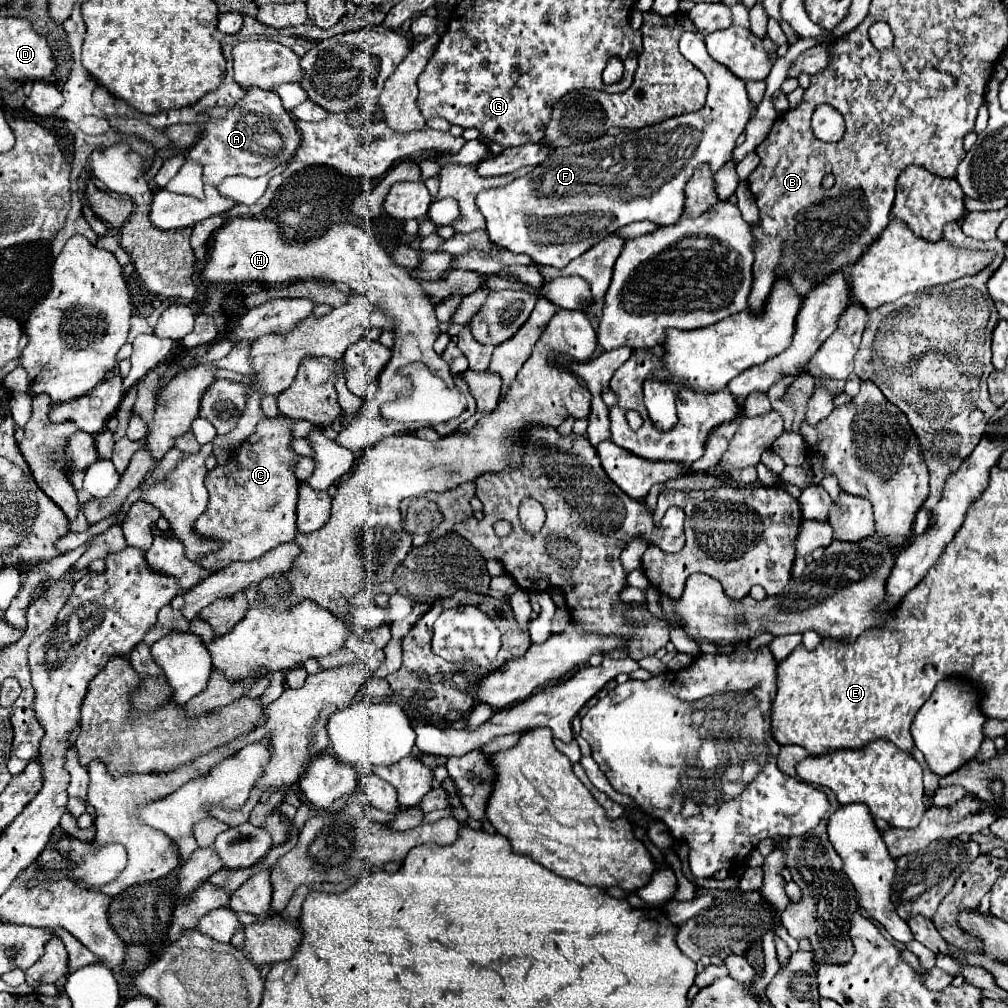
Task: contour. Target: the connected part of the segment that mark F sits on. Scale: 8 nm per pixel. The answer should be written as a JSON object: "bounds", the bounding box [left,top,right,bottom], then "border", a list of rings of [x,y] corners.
{"bounds":[477,32,753,268],"border":[[[685,32],[681,36],[679,48],[681,54],[695,68],[699,68],[709,82],[705,106],[697,112],[659,122],[657,126],[645,126],[633,134],[605,136],[597,142],[573,144],[569,148],[551,152],[545,162],[539,164],[531,174],[513,180],[505,188],[481,192],[477,196],[477,206],[487,220],[487,234],[495,244],[515,254],[527,254],[535,264],[565,268],[573,258],[595,246],[599,242],[599,236],[607,236],[625,224],[647,220],[665,226],[681,218],[683,188],[693,170],[699,164],[709,162],[711,170],[717,172],[731,158],[735,140],[745,132],[745,126],[753,116],[753,102],[747,96],[745,82],[741,82],[733,72],[729,72],[709,56],[701,34]]]}

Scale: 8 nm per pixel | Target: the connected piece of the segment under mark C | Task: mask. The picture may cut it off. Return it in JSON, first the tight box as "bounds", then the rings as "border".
{"bounds":[195,416,301,572],"border":[[[275,416],[275,418],[261,418],[261,422],[255,426],[255,432],[231,452],[231,456],[225,460],[225,464],[219,464],[217,468],[207,472],[205,486],[209,490],[209,506],[207,510],[197,518],[195,522],[195,532],[201,538],[213,540],[219,544],[217,550],[209,552],[209,556],[199,558],[199,566],[209,570],[209,572],[219,572],[221,568],[229,566],[231,562],[237,560],[255,560],[267,550],[291,542],[295,530],[295,504],[297,504],[297,490],[299,490],[299,480],[295,476],[295,464],[301,458],[293,448],[291,442],[295,440],[293,436],[293,426],[295,418],[285,418],[285,416]]]}

